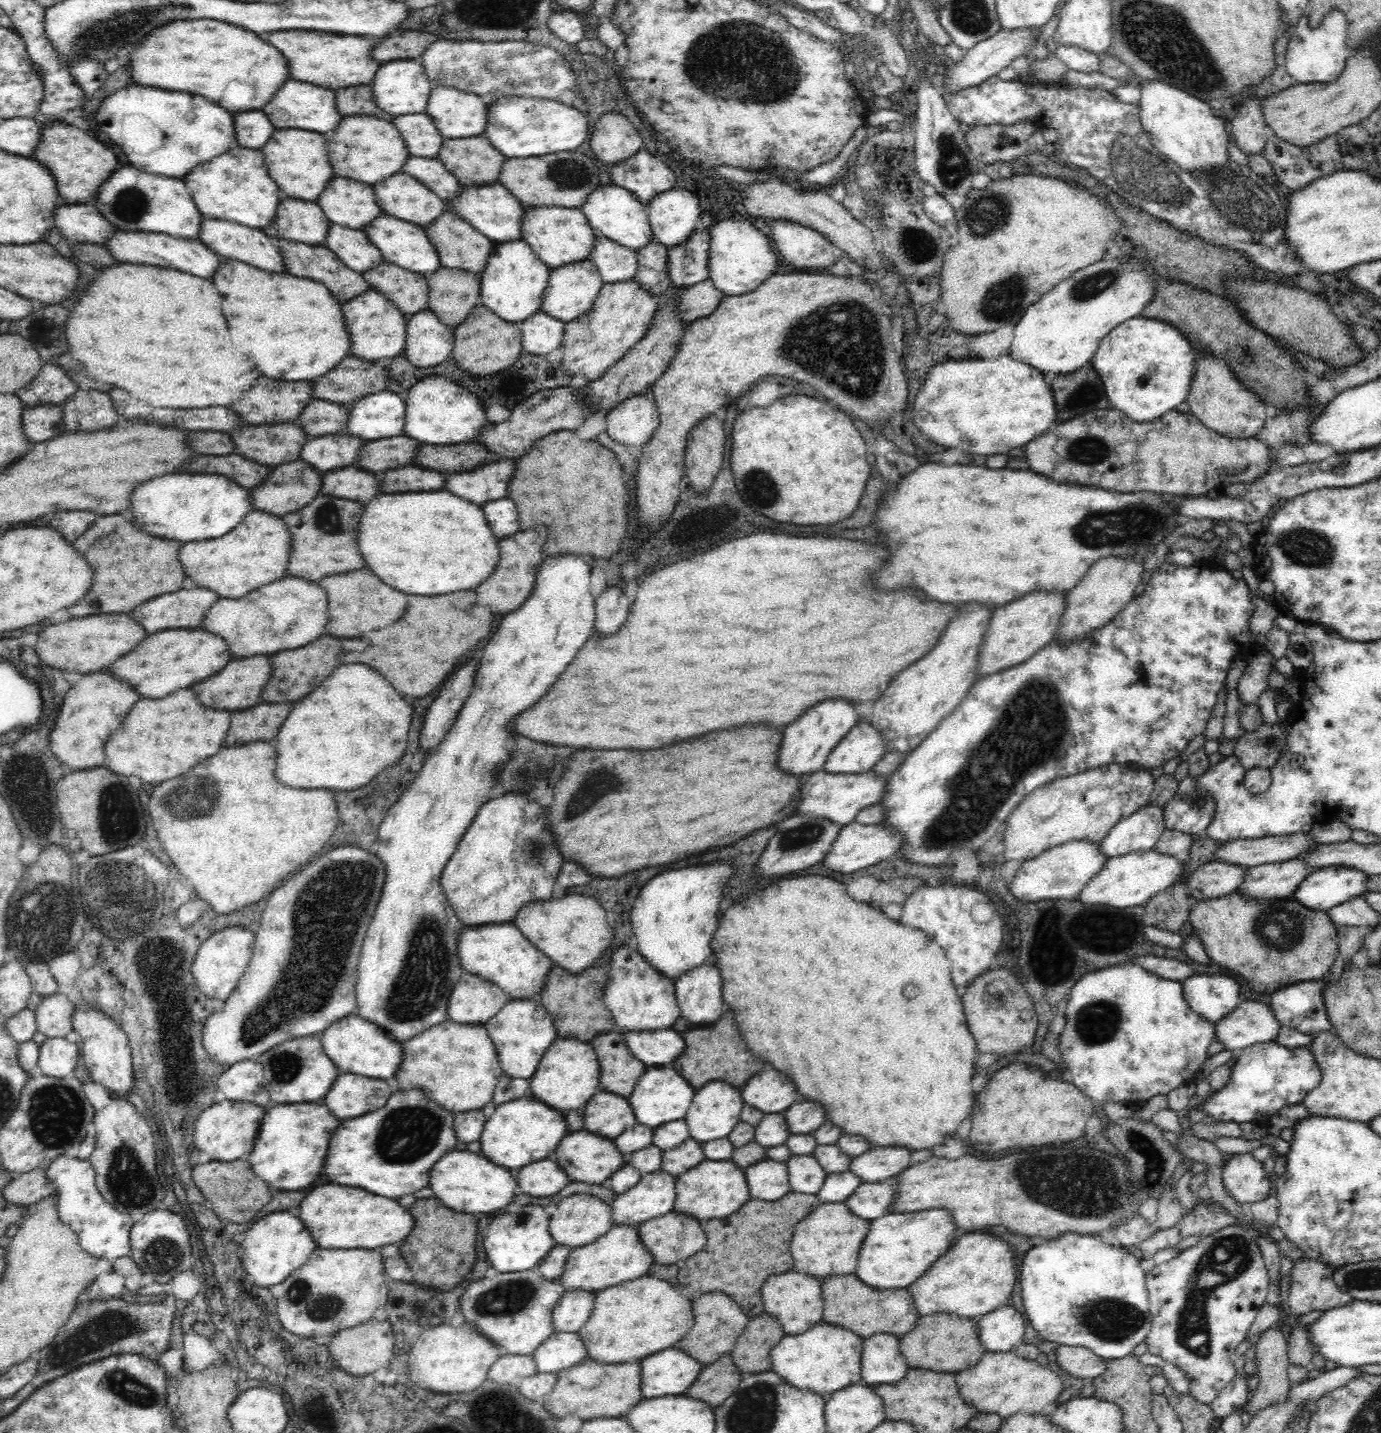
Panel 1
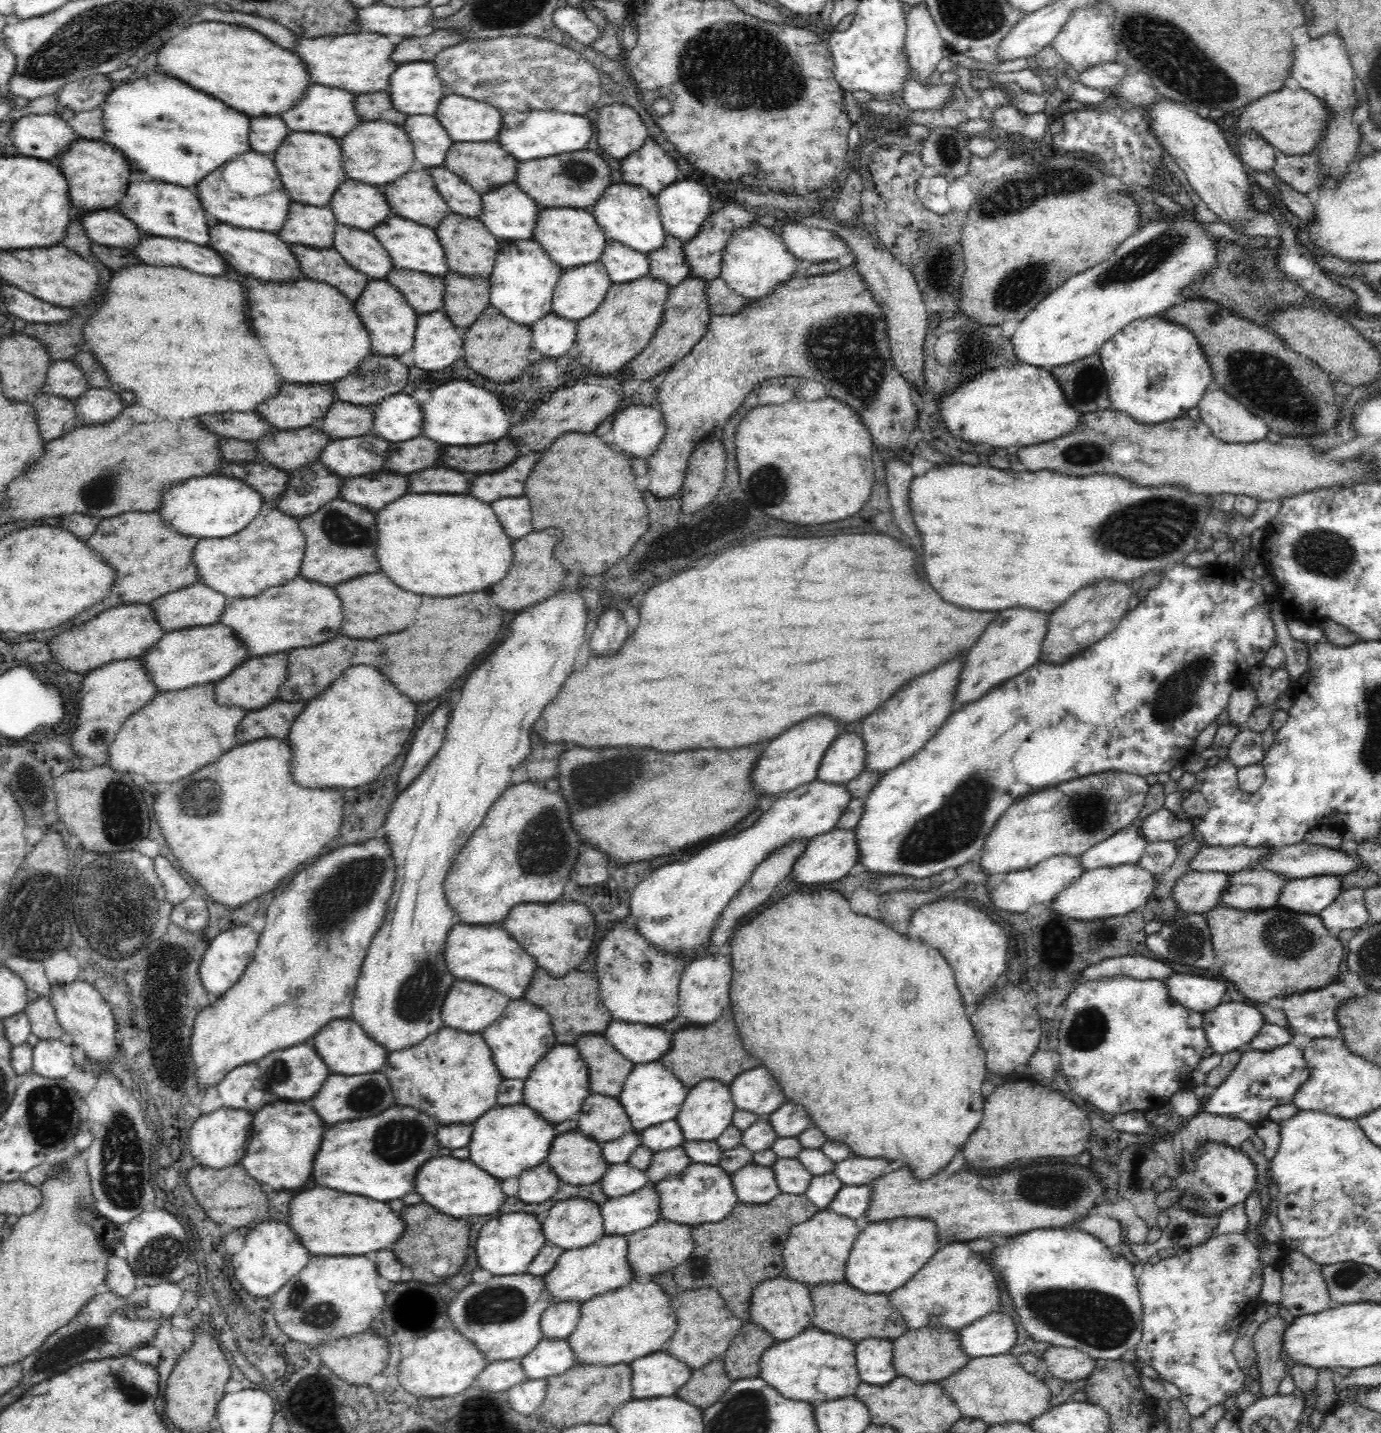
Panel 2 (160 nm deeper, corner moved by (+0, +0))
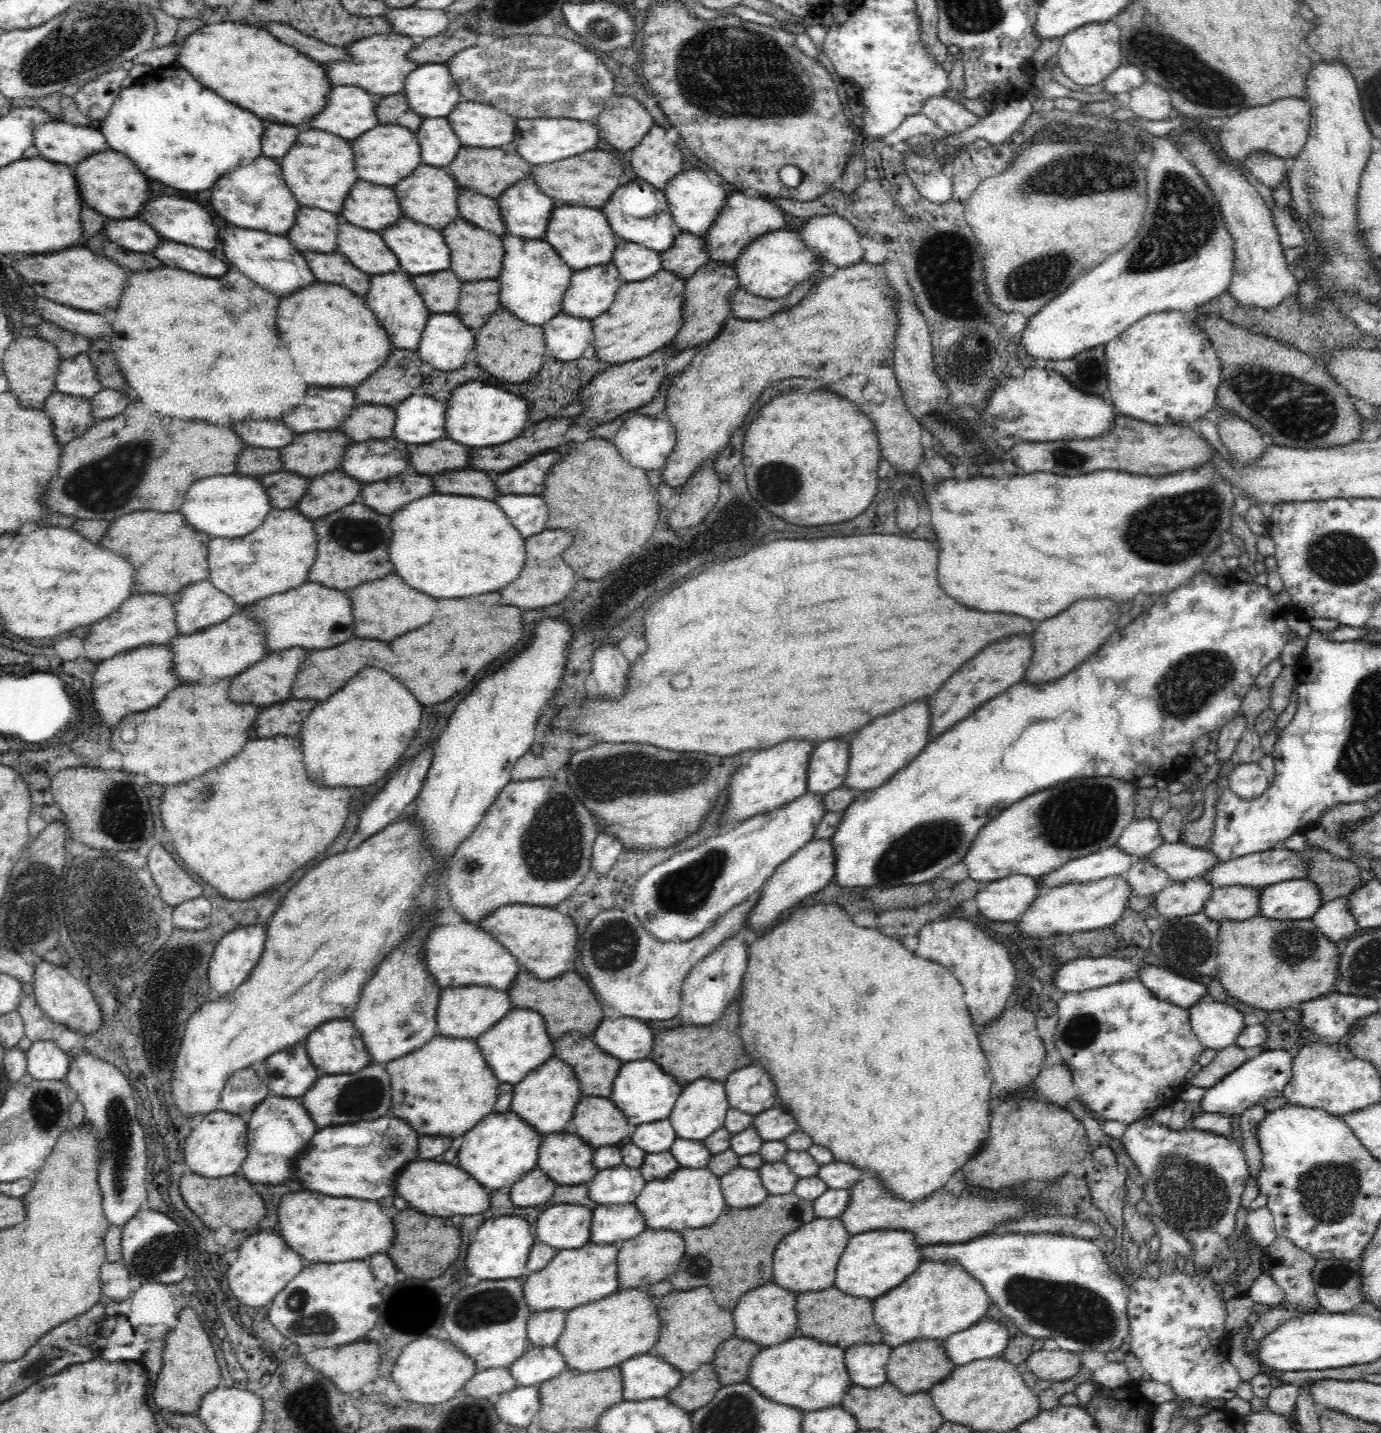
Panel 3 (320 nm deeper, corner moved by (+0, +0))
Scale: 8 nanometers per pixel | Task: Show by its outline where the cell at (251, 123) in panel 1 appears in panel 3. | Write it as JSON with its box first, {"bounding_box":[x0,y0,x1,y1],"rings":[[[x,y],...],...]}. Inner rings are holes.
{"bounding_box":[261,123,301,161],"rings":[[[272,123],[266,126],[268,128],[265,128],[264,138],[261,140],[262,154],[279,161],[296,144],[298,132],[301,130],[294,126],[278,126]]]}

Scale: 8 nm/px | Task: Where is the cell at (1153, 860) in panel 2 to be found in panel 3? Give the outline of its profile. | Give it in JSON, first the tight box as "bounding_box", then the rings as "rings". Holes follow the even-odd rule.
{"bounding_box":[1124,858,1169,897],"rings":[[[1142,858],[1135,860],[1136,863],[1131,865],[1124,875],[1131,891],[1147,897],[1148,895],[1156,896],[1162,889],[1166,888],[1169,878],[1164,871],[1160,871],[1154,865],[1144,863]]]}

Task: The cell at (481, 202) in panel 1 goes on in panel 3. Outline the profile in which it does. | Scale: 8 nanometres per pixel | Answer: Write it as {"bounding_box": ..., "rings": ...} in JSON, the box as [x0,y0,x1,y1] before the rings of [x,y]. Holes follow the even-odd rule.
{"bounding_box":[497,175,556,239],"rings":[[[530,175],[508,187],[497,199],[505,230],[520,238],[544,239],[556,201],[540,192]]]}

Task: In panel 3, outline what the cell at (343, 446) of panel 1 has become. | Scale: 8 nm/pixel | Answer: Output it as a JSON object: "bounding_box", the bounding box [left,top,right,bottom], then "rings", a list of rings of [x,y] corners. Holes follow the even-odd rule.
{"bounding_box":[340,437,410,483],"rings":[[[395,437],[350,445],[340,470],[362,483],[380,482],[410,471],[409,446]]]}

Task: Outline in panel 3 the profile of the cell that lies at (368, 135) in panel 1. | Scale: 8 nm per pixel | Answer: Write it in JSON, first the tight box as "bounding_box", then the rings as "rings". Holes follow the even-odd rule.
{"bounding_box":[352,124,421,186],"rings":[[[393,124],[375,126],[360,138],[356,138],[352,142],[352,150],[358,178],[378,186],[396,186],[402,178],[412,174],[412,170],[416,170],[421,162],[421,146],[416,138],[417,133]]]}

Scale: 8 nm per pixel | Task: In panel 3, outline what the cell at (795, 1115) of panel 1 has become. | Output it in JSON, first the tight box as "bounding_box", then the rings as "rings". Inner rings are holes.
{"bounding_box":[751,1105,798,1142],"rings":[[[779,1105],[753,1115],[751,1127],[758,1132],[762,1142],[781,1141],[798,1130],[794,1117]]]}

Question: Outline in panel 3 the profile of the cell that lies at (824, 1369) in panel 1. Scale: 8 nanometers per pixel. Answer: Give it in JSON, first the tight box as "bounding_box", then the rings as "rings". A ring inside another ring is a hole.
{"bounding_box":[746,1336,853,1413],"rings":[[[800,1336],[761,1348],[750,1362],[746,1382],[764,1398],[803,1413],[840,1405],[842,1396],[853,1385],[844,1367],[844,1350]]]}

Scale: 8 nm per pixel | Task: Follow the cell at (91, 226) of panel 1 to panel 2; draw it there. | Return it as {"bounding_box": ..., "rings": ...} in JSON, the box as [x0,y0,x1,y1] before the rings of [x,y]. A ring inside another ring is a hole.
{"bounding_box":[82,210,144,250],"rings":[[[108,210],[82,216],[82,226],[92,243],[114,248],[132,250],[132,246],[139,245],[144,237],[127,216]]]}

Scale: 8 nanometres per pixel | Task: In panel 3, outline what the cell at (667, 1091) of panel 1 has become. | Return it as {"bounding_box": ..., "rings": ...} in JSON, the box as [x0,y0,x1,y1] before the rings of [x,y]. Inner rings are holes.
{"bounding_box":[612,1060,683,1124],"rings":[[[636,1060],[621,1064],[620,1072],[612,1086],[612,1102],[616,1102],[622,1110],[622,1114],[628,1118],[627,1122],[638,1124],[657,1122],[660,1119],[668,1119],[676,1099],[680,1096],[683,1087],[674,1082],[668,1074],[662,1072],[660,1065],[650,1060]]]}

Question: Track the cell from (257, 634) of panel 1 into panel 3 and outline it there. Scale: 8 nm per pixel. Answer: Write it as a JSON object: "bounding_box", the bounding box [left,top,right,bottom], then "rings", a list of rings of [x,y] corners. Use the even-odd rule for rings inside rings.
{"bounding_box":[248,582,354,650],"rings":[[[314,582],[290,589],[286,594],[273,594],[251,605],[248,614],[262,625],[270,650],[300,648],[330,649],[354,636],[352,606],[346,594]]]}

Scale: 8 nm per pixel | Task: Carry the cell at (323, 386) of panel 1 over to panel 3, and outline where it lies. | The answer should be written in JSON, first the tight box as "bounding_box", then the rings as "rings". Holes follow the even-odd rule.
{"bounding_box":[354,349,430,407],"rings":[[[396,349],[387,360],[388,364],[369,376],[362,384],[354,388],[355,397],[360,404],[395,407],[404,399],[414,395],[414,390],[424,382],[424,376],[430,367],[423,362],[416,350]]]}

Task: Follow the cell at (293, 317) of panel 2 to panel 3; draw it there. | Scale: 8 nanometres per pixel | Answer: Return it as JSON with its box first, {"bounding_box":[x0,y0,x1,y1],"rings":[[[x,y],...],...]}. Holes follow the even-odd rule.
{"bounding_box":[276,283,396,388],"rings":[[[314,283],[314,286],[304,287],[304,290],[292,294],[290,298],[282,298],[276,328],[286,348],[290,350],[298,372],[308,384],[314,386],[338,384],[338,386],[356,388],[381,369],[396,350],[384,328],[378,324],[372,310],[368,310],[366,302],[360,296],[352,294],[348,288],[332,286],[332,284]]]}

